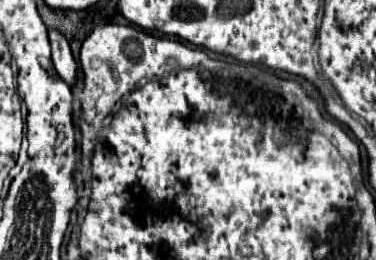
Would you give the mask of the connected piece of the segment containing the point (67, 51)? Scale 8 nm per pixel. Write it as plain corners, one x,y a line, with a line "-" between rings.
51,28
49,30
49,42
51,42
51,50
53,50
53,64
55,64
55,70
57,74
71,86
75,82
75,74
77,74
77,64
75,64
75,58
71,54
71,48
69,48
69,42
67,38

